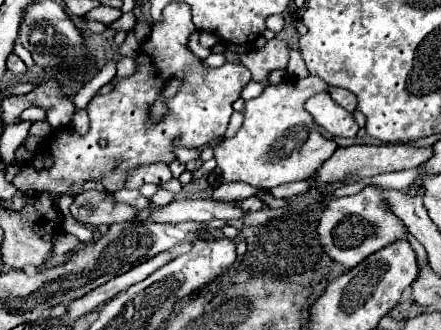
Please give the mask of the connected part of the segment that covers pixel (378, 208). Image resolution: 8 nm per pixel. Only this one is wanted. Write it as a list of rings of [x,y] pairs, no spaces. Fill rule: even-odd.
[[[364,186],[354,196],[334,198],[322,212],[318,230],[320,230],[320,242],[326,248],[328,256],[344,264],[346,268],[354,268],[364,258],[368,258],[372,252],[378,252],[380,248],[394,244],[396,240],[408,238],[404,222],[392,212],[382,192],[376,190],[374,186]]]

